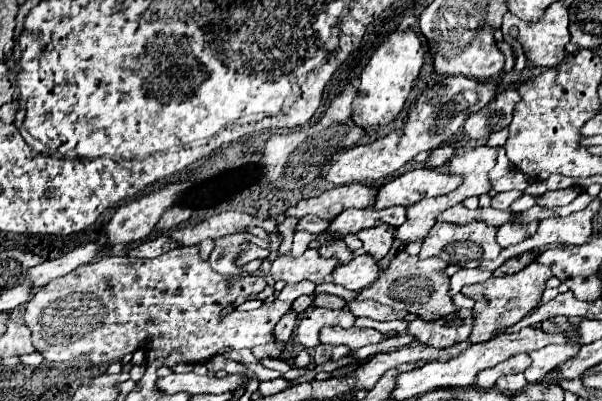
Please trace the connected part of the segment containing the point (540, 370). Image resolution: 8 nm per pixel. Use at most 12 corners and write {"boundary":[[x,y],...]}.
{"boundary":[[575,343],[547,345],[531,351],[529,383],[543,381],[555,365],[579,351]]}

